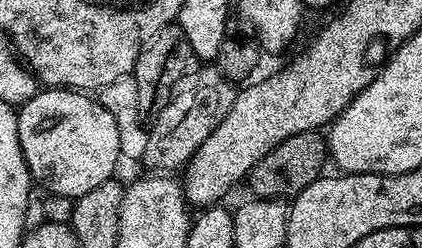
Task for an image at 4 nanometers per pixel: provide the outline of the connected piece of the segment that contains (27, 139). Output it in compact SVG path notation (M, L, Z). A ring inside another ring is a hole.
M48 87L39 91L18 109L19 141L25 154L27 169L38 183L40 180L47 187L48 193L72 198L89 194L89 190L101 186L101 182L116 175L115 167L121 161L117 122L113 122L113 114L109 114L109 110L105 110L105 106L86 91Z

